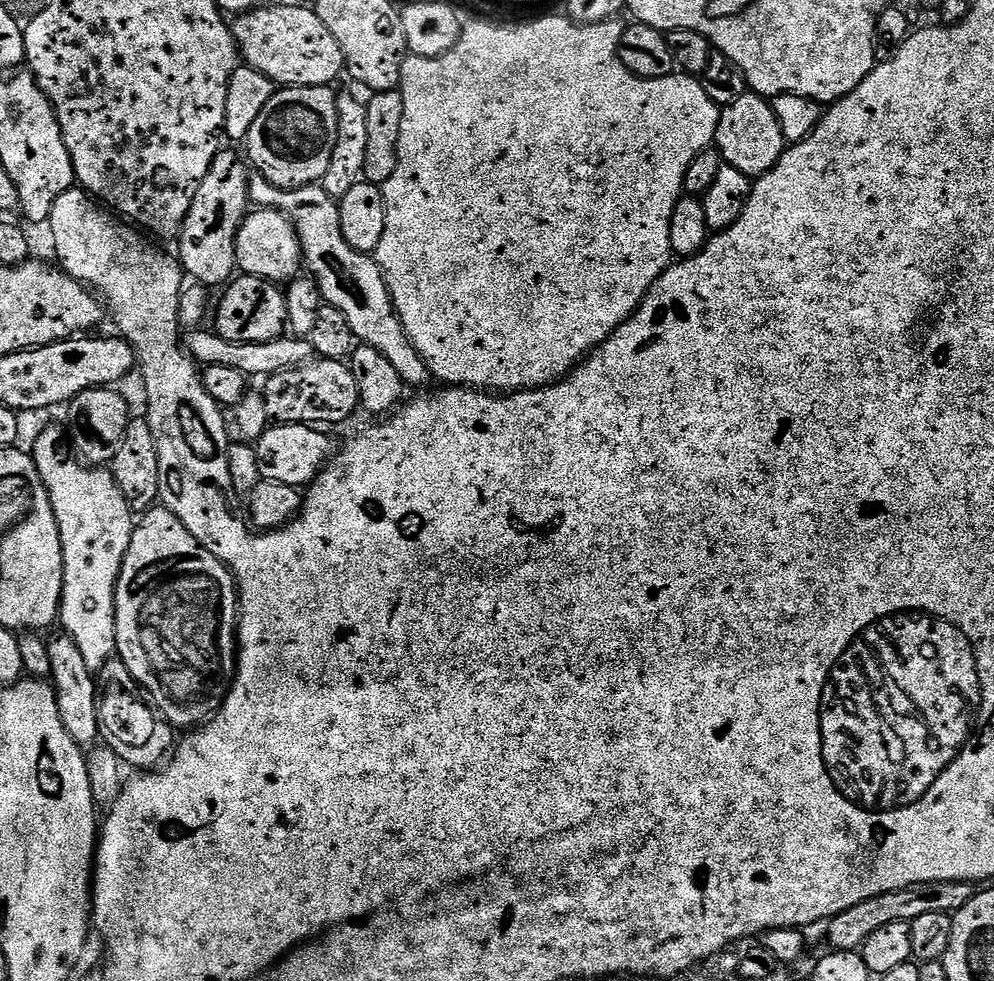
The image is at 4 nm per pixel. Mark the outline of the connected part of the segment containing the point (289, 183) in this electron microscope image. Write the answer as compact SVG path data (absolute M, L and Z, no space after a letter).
M281 87L258 114L246 141L247 159L259 175L279 188L307 188L323 181L338 138L337 93L331 87Z

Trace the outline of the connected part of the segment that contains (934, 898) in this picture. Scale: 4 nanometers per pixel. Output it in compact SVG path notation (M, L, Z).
M922 882L902 890L890 890L890 894L878 894L878 898L866 898L858 906L850 906L842 914L827 921L828 940L838 952L855 952L863 949L866 938L874 934L881 926L890 926L890 922L910 922L922 914L954 914L974 898L978 888L967 882Z

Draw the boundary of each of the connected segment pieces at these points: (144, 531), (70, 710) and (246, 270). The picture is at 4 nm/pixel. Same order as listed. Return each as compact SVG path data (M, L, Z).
M149 508L133 527L130 550L126 550L116 583L116 656L177 729L188 730L211 720L228 697L236 674L237 623L238 585L232 569L210 554L168 508Z
M67 634L59 635L47 641L52 671L50 683L56 690L58 714L62 718L62 726L66 726L66 734L74 738L74 742L81 750L88 750L101 739L98 680L90 670L90 666L86 666L74 638L70 638Z
M257 207L245 216L236 239L236 267L243 275L291 282L302 272L302 249L296 227L283 212Z

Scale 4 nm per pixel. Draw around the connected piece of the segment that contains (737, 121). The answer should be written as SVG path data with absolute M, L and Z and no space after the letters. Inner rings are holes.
M745 94L738 102L723 105L715 147L719 148L724 163L742 170L742 174L763 176L769 172L783 154L786 141L782 134L782 126L778 126L778 118L774 118L771 103L763 96Z

